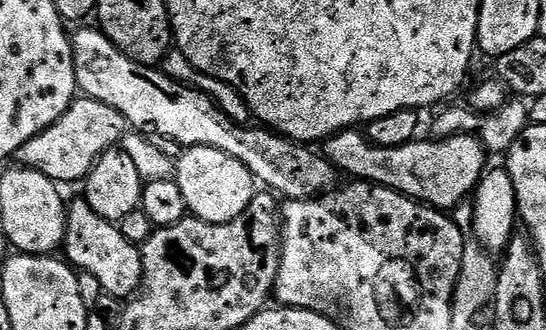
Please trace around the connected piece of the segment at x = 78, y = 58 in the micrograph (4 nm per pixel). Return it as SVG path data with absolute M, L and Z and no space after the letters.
M99 28L80 30L77 34L71 35L71 40L74 76L79 93L85 98L93 98L102 104L110 104L110 108L114 108L114 112L122 112L129 127L146 140L150 140L150 144L169 152L175 151L175 146L180 146L181 151L189 150L191 146L218 148L222 152L234 156L234 160L246 164L246 168L261 187L275 192L284 200L314 198L333 185L334 168L325 160L323 153L316 151L315 154L312 151L315 149L311 145L294 142L292 139L285 138L284 135L259 124L248 125L232 122L230 116L226 116L226 112L222 112L216 107L216 101L210 95L203 94L186 82L172 79L160 68L138 64L134 60L130 60L130 56L123 54Z

